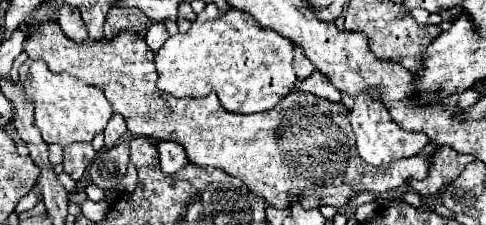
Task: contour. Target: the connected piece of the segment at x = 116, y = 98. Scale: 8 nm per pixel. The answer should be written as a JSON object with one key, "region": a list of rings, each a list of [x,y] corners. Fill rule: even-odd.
{"region":[[[42,22],[34,28],[24,40],[24,50],[32,60],[44,60],[48,62],[48,68],[52,72],[68,72],[88,84],[94,84],[102,88],[106,94],[110,106],[114,112],[120,112],[128,124],[128,130],[136,136],[146,136],[154,140],[172,140],[184,146],[186,156],[196,166],[212,166],[220,168],[230,176],[240,178],[254,194],[264,198],[268,206],[274,208],[290,208],[290,202],[300,202],[304,208],[320,208],[320,206],[346,206],[350,198],[358,196],[360,192],[376,192],[382,194],[386,190],[402,186],[408,178],[424,178],[430,170],[430,158],[428,154],[434,152],[436,146],[426,146],[420,154],[390,162],[388,166],[368,166],[354,146],[354,136],[348,124],[348,110],[344,104],[334,104],[328,100],[322,100],[314,94],[292,90],[286,98],[278,102],[274,110],[260,112],[260,114],[232,114],[226,112],[216,94],[208,94],[206,98],[174,98],[166,92],[160,92],[156,88],[156,66],[154,66],[154,52],[146,46],[144,36],[132,34],[132,32],[120,32],[114,40],[84,40],[84,42],[72,42],[66,38],[56,22]]]}

